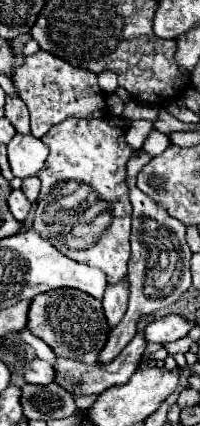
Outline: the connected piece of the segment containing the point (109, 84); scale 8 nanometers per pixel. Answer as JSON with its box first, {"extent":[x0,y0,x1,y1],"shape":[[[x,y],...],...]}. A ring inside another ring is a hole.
{"extent":[99,72,117,94],"shape":[[[103,72],[99,74],[99,86],[103,92],[111,94],[117,88],[117,74],[115,72]]]}

